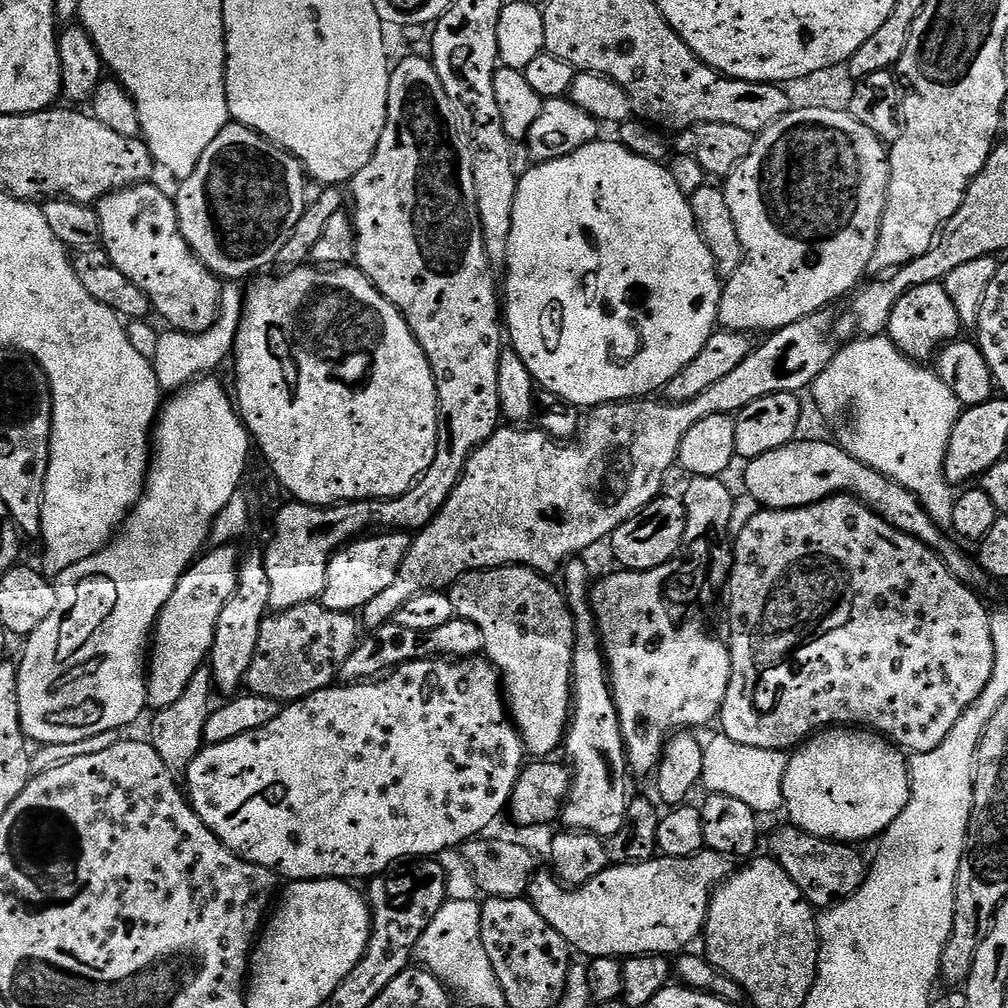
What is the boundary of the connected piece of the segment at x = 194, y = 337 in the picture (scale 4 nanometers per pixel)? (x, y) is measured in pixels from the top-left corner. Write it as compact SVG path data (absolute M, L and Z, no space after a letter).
M228 282L220 289L220 313L210 326L210 330L190 334L175 330L164 330L156 340L156 349L150 352L152 369L158 378L161 389L165 393L175 394L182 388L187 388L194 380L207 377L224 359L233 355L236 347L236 335L240 329L240 319L244 317L245 293L240 292L241 285Z

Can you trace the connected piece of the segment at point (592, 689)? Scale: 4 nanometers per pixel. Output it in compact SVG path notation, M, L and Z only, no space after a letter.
M573 558L563 565L564 584L562 591L564 601L568 604L570 614L574 618L574 662L572 663L572 714L568 731L562 745L568 751L567 763L570 765L572 785L568 798L564 801L562 824L565 829L574 832L589 832L601 838L618 834L622 830L622 822L626 818L626 810L630 793L628 793L628 754L624 750L622 726L618 718L616 703L612 697L612 686L608 678L608 659L604 656L604 643L600 640L600 630L592 615L592 586L594 575L583 564L583 559Z

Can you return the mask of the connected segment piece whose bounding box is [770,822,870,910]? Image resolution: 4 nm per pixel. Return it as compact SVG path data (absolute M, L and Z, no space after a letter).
M791 822L785 823L785 825L785 828L778 829L772 836L770 856L782 866L782 870L786 870L786 874L790 874L790 878L794 878L794 886L798 886L798 890L802 890L802 894L811 902L813 909L831 908L832 905L840 903L848 896L853 896L859 890L862 882L868 876L870 867L869 861L867 859L864 861L863 854L856 849L859 847L839 840L823 840L820 836L803 832Z

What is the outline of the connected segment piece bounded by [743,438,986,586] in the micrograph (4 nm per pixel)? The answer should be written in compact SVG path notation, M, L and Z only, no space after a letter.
M797 438L778 450L770 450L770 454L762 454L747 461L743 467L743 491L754 497L761 509L805 508L819 500L827 500L829 496L854 496L871 512L878 513L885 522L896 527L899 532L915 536L917 540L939 552L940 559L962 584L977 586L976 584L985 583L986 577L979 563L974 562L973 557L971 560L966 553L959 552L944 537L947 535L932 521L930 514L913 492L900 484L895 484L893 480L887 480L878 470L858 462L849 452L844 451L839 443Z

